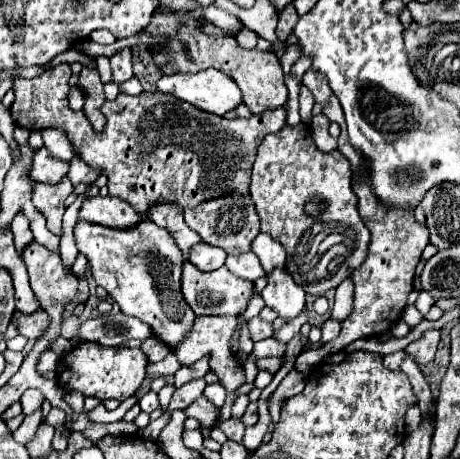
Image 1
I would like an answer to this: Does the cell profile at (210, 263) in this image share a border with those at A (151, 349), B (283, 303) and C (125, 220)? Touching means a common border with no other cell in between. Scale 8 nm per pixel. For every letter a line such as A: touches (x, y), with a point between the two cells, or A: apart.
A: apart
B: apart
C: apart

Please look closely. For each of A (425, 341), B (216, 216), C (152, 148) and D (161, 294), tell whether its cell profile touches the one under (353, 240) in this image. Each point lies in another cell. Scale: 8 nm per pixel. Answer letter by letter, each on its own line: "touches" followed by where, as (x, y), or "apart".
A: apart
B: touches (257, 214)
C: touches (256, 156)
D: apart

